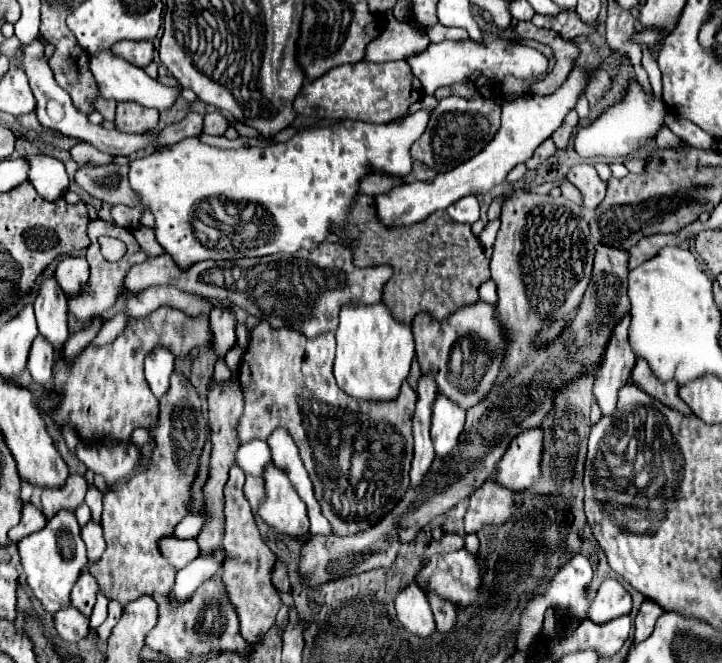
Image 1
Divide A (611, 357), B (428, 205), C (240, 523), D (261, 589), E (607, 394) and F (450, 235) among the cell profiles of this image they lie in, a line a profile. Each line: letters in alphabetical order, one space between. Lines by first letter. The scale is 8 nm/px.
A E
B
C D
F

